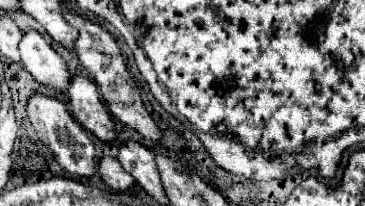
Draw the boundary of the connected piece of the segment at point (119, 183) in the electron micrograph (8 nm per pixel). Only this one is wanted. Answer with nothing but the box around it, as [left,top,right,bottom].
[98,156,134,190]

